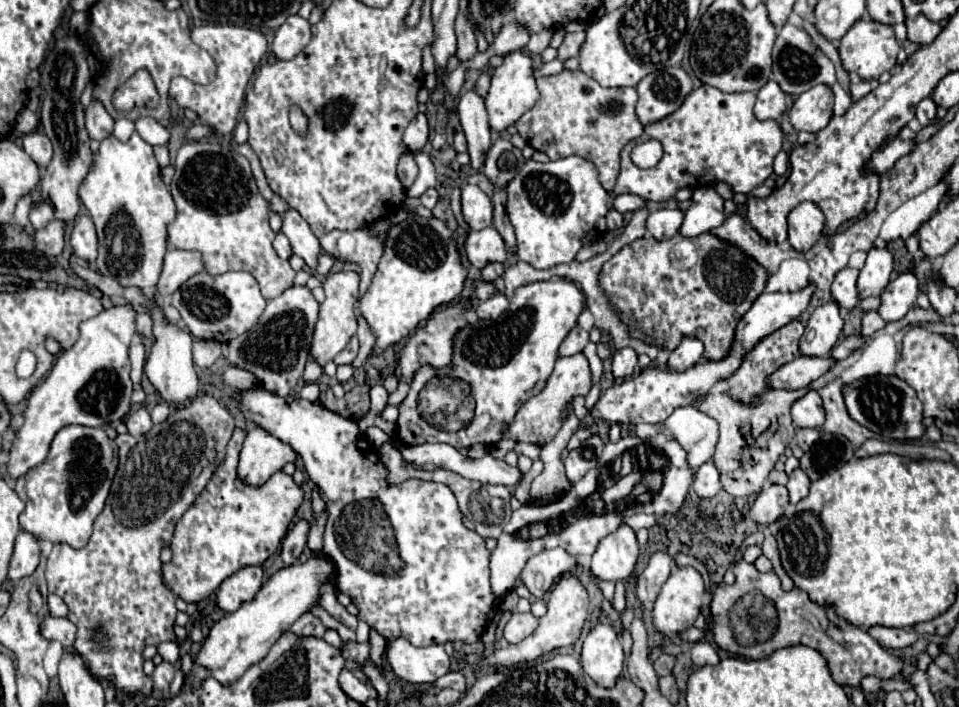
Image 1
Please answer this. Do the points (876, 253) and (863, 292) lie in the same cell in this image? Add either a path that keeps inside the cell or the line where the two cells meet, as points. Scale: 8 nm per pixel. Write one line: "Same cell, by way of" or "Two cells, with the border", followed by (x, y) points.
Same cell, by way of (870, 290)

